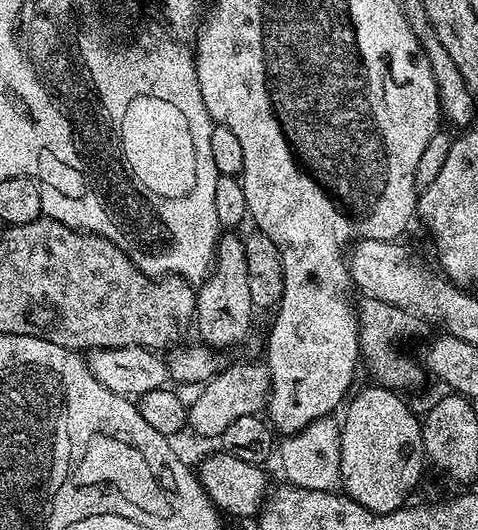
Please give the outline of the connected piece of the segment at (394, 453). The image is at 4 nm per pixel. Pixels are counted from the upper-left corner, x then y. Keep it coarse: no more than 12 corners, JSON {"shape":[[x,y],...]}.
{"shape":[[375,384],[342,410],[340,486],[389,514],[424,474],[422,422]]}

